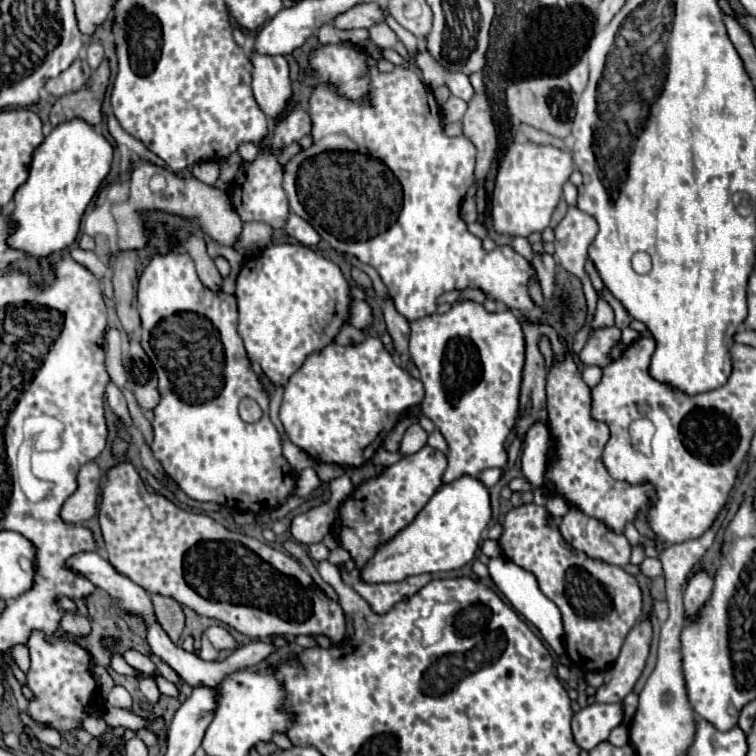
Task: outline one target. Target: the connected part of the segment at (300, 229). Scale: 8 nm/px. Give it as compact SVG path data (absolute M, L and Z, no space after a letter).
M290 212L290 216L288 216L288 220L286 220L284 230L288 232L288 236L296 238L296 240L298 240L300 244L304 244L304 246L316 246L316 244L318 244L318 234L316 234L316 230L314 230L308 222L304 222L304 218L300 218L300 216L292 214L292 212Z

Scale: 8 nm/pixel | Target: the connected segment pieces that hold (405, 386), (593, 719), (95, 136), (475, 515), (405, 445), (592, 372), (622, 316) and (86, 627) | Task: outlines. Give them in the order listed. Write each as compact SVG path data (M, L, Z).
M368 336L358 346L326 346L322 352L308 356L304 366L292 374L284 386L284 398L280 406L280 420L284 424L286 436L292 444L304 450L312 460L338 464L342 468L358 468L372 460L376 450L382 446L382 438L394 426L394 420L404 410L418 406L424 400L424 386L420 380L412 378L406 370L394 364L392 356L386 352L384 344L376 336Z
M592 704L582 708L572 718L574 742L582 750L592 750L600 742L608 740L612 728L622 722L620 704Z
M80 118L56 126L34 150L30 176L14 194L14 210L10 214L14 230L6 238L8 246L36 260L72 246L82 214L108 176L110 164L112 146L94 126L88 126Z
M462 476L450 484L444 484L406 528L376 548L374 556L360 570L362 582L402 582L416 574L450 572L462 568L476 556L482 532L490 522L490 514L490 496L478 478Z
M412 424L412 426L404 432L402 446L400 446L400 454L410 456L410 454L418 452L420 448L424 448L424 446L426 446L426 440L428 440L426 430L424 430L420 424Z
M586 366L582 370L582 376L584 376L584 382L588 386L596 386L600 382L600 378L602 378L602 368L600 366Z
M606 288L598 292L598 294L603 296L604 300L612 306L615 313L615 325L621 330L628 327L631 322L631 318L622 304Z
M66 610L62 614L60 626L66 634L72 634L72 636L84 636L84 634L90 632L90 622L82 612L68 612Z

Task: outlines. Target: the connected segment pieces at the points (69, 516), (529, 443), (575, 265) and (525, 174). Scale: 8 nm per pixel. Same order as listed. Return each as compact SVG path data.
M88 462L80 468L76 476L78 488L76 492L62 504L60 518L66 524L78 524L90 520L96 514L96 498L98 498L98 482L100 470L94 462Z
M534 422L534 426L528 428L522 444L522 476L526 482L532 484L534 490L538 490L544 484L548 442L548 426L544 422Z
M568 206L568 212L566 212L566 216L564 216L564 220L556 226L556 240L554 240L554 246L556 246L556 258L558 258L558 262L568 270L568 272L572 272L572 274L576 274L578 278L580 278L583 291L586 298L587 303L587 318L584 326L578 334L576 334L573 344L570 348L571 352L574 354L578 354L582 348L584 347L588 336L591 332L591 322L593 319L593 315L596 310L598 294L594 289L590 278L584 272L584 262L586 262L586 258L588 258L588 246L592 244L592 240L594 240L594 236L598 234L598 224L596 224L596 220L590 216L590 214L586 214L586 212L582 212L580 208L576 208L576 206Z
M528 140L514 142L508 146L502 164L498 168L492 200L490 200L490 216L492 228L496 234L506 234L510 238L524 236L528 238L532 232L542 232L550 224L550 216L560 200L562 186L572 174L572 154L568 160L568 152L558 150L554 146L542 146Z

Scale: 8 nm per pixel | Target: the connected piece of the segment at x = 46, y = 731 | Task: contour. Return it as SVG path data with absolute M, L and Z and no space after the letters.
M20 712L20 718L22 722L31 729L33 734L38 737L38 739L53 747L53 748L59 748L61 745L61 736L59 732L57 732L54 729L51 728L45 728L38 726L32 718L27 713Z

